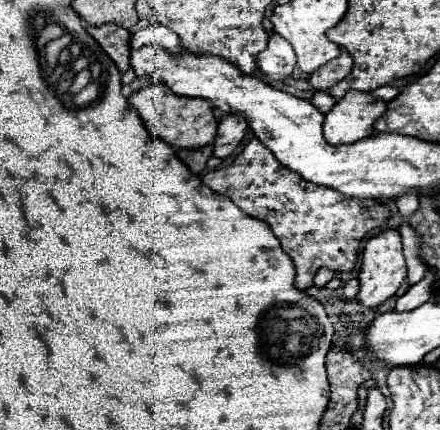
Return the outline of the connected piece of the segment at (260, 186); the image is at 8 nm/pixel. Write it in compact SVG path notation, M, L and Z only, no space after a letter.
M253 138L231 166L209 170L203 184L231 198L245 214L267 222L279 238L285 254L295 264L295 286L307 290L313 286L313 276L319 268L329 268L337 274L353 270L361 238L385 224L391 212L377 200L349 198L325 186L313 186L299 174L281 166L275 156Z

